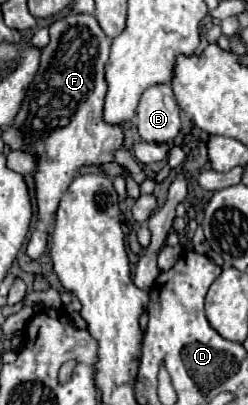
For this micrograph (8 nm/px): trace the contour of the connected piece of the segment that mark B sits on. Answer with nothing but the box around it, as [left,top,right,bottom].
[137,84,181,142]

